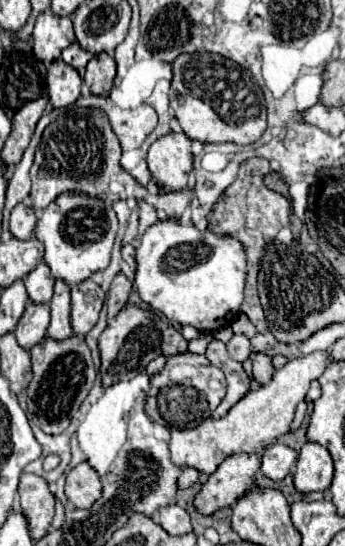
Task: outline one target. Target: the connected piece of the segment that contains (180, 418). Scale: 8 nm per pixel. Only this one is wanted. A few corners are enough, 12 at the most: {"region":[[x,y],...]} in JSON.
{"region":[[182,352],[152,376],[146,414],[196,428],[226,394],[224,372]]}

